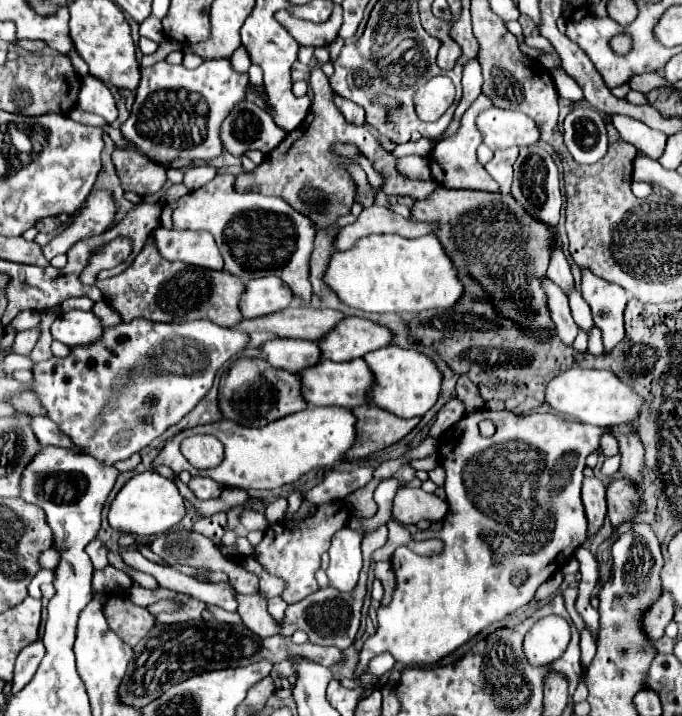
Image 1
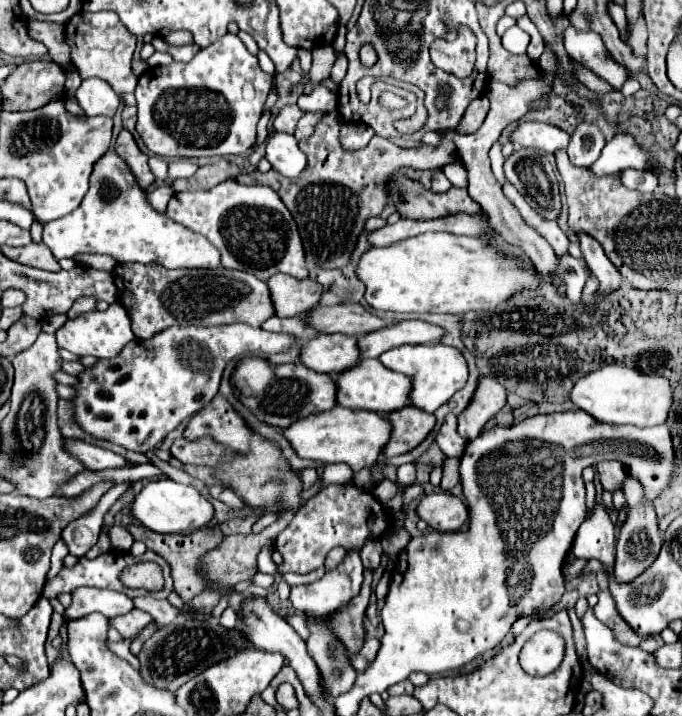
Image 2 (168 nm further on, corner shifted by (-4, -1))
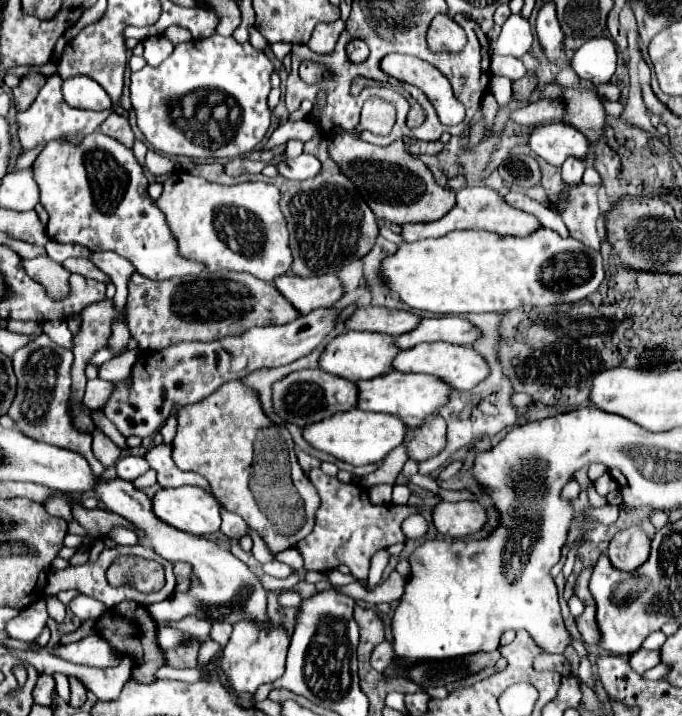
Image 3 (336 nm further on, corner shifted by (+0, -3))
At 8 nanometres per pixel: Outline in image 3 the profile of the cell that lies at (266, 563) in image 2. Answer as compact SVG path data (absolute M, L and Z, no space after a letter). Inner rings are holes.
M270 561L270 563L262 565L262 569L264 569L264 573L268 573L272 577L278 577L278 579L284 579L284 577L292 575L292 569L288 565L280 563L280 561Z

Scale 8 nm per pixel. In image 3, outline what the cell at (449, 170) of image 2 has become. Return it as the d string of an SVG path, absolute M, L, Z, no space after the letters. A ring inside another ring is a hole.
M464 187L464 189L460 189L456 193L456 207L448 215L444 215L442 219L432 221L432 223L406 223L406 225L402 225L400 235L402 235L402 239L406 243L420 241L420 239L426 239L426 237L442 237L442 235L446 235L450 231L466 231L466 229L472 229L472 231L498 231L500 235L524 237L524 235L530 235L532 231L536 231L538 227L540 227L540 221L534 215L510 207L496 191L492 191L488 187L478 187L478 189Z

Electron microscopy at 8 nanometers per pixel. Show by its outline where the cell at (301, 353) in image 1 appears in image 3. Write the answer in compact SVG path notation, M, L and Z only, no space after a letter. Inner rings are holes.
M348 331L338 337L334 337L326 349L324 355L320 355L320 369L328 371L330 375L344 377L352 383L360 379L374 379L382 373L388 373L392 367L392 359L398 353L398 349L392 345L390 335L378 335L378 333L360 333L360 331Z

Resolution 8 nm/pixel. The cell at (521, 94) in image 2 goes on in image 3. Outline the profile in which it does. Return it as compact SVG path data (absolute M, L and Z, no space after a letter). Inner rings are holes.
M526 73L522 79L518 79L518 81L512 83L514 99L516 99L518 103L528 103L530 97L532 97L532 93L536 91L536 87L538 87L538 77L536 77L536 73Z

